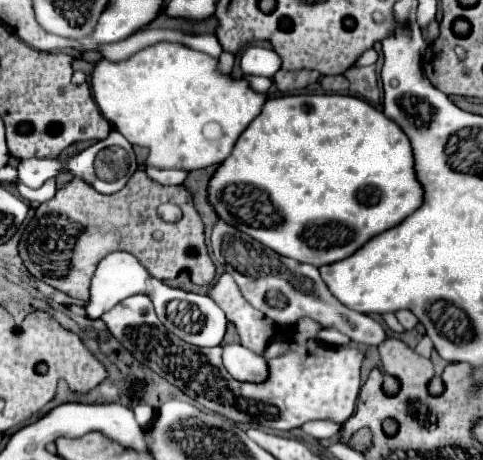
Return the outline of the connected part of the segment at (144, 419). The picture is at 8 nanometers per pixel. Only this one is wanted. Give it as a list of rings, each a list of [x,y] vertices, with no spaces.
[[[136,405],[136,407],[134,407],[134,415],[136,415],[138,425],[148,427],[150,421],[152,421],[152,417],[154,417],[154,409],[148,407],[148,405]]]

